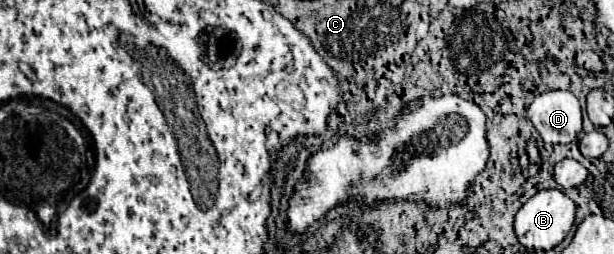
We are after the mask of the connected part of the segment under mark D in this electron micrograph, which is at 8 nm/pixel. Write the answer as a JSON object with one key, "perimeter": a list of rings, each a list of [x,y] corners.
{"perimeter":[[[569,90],[539,94],[531,102],[527,116],[545,142],[569,144],[581,132],[581,106]]]}

